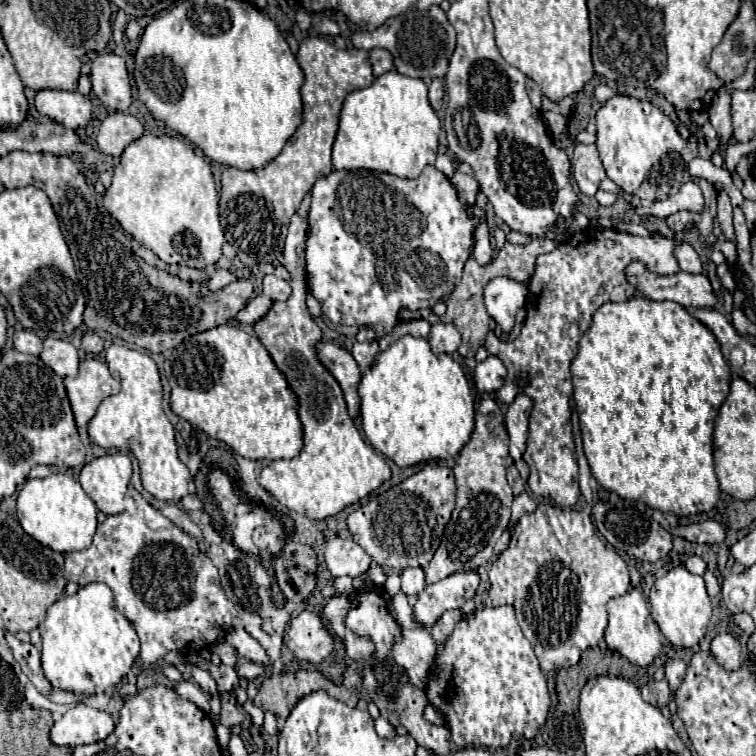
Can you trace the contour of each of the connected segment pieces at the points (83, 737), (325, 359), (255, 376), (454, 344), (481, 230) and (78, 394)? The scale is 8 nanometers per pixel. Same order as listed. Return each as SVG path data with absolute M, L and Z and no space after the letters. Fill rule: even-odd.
M88 704L72 706L50 730L50 740L56 746L76 748L104 740L116 728L114 718L106 710L96 710Z
M318 342L316 356L326 366L326 370L338 380L338 384L344 392L346 404L348 404L348 412L352 418L356 418L360 412L360 398L358 398L356 388L358 388L358 382L362 376L356 360L352 358L350 352L342 350L330 342Z
M224 324L184 340L166 362L166 378L172 386L172 412L210 438L226 442L242 458L290 460L302 452L298 398L264 344L242 328Z
M432 324L432 330L428 334L428 342L436 354L454 354L460 348L460 332L454 324Z
M484 218L478 220L478 226L474 230L474 248L472 248L472 258L480 264L486 266L492 260L492 246L488 240L488 224Z
M94 356L82 360L78 376L66 378L64 384L78 428L86 428L104 398L120 392L120 382L110 374L108 366Z

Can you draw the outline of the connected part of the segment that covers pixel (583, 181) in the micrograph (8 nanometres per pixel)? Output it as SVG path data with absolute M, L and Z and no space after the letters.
M576 144L572 156L572 176L582 194L594 196L598 184L606 178L604 166L598 158L596 144Z

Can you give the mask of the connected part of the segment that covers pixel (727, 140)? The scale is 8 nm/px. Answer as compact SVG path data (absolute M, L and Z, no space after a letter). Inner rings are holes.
M720 86L712 104L710 104L708 116L710 116L710 124L718 132L722 148L728 148L732 144L734 128L732 128L732 114L730 112L732 112L730 110L730 90L726 86Z

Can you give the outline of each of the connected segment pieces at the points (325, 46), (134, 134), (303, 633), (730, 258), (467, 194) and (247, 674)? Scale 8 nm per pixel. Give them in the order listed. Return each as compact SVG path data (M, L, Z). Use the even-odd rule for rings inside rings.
M304 38L300 42L296 58L306 76L306 82L302 86L302 102L304 102L302 126L286 142L280 156L276 156L262 170L244 172L238 168L226 168L222 172L220 222L226 240L234 244L240 262L248 268L262 262L274 262L282 254L290 218L296 214L302 198L312 190L318 178L332 172L330 152L338 132L344 98L352 90L370 86L374 82L368 50L356 48L340 50L332 42L326 42L326 38ZM262 198L266 210L262 210Z
M114 112L102 120L96 136L96 146L114 158L120 158L124 148L138 140L142 134L144 126L140 120L136 120L132 114Z
M300 612L288 628L288 648L298 660L322 662L334 650L334 634L314 612Z
M725 240L724 242L717 241L712 245L713 249L719 250L725 256L726 262L734 266L737 259L737 249L735 243L729 240Z
M456 170L454 178L452 178L452 184L456 186L458 190L458 198L462 204L466 206L472 206L476 202L476 194L478 194L478 186L476 186L476 180L468 174L462 174Z
M246 662L246 664L236 666L236 670L238 670L238 676L252 680L252 678L256 678L256 676L260 676L264 672L264 666L258 666L254 662Z

